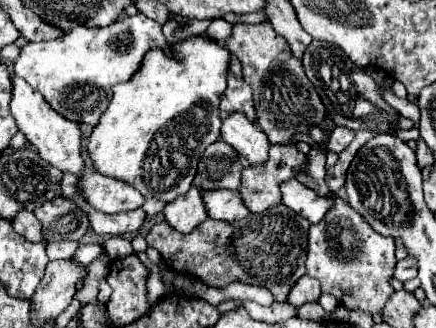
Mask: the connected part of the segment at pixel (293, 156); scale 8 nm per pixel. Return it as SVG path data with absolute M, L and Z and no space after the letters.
M270 146L270 158L266 162L266 166L262 166L262 170L254 170L252 166L244 166L242 168L242 186L240 186L240 196L244 206L256 214L262 210L268 210L278 202L278 186L282 184L282 180L290 180L292 176L296 176L302 166L306 164L306 156L302 152L296 150L296 146Z

